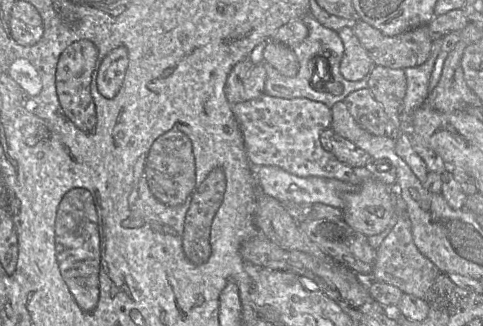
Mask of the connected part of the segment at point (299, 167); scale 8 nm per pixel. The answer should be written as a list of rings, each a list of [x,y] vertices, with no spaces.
[[[263,93],[257,98],[230,105],[251,166],[276,166],[300,177],[316,176],[356,186],[361,184],[353,168],[338,161],[321,146],[321,132],[331,127],[331,109],[325,104],[307,98],[284,99]]]

